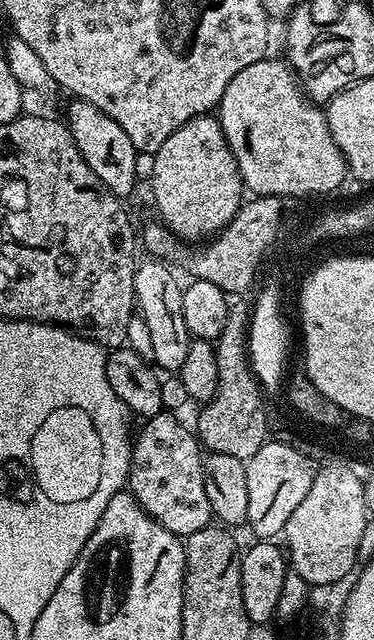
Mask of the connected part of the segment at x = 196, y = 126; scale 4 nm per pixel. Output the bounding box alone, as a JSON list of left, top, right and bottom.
[149,115,245,243]

